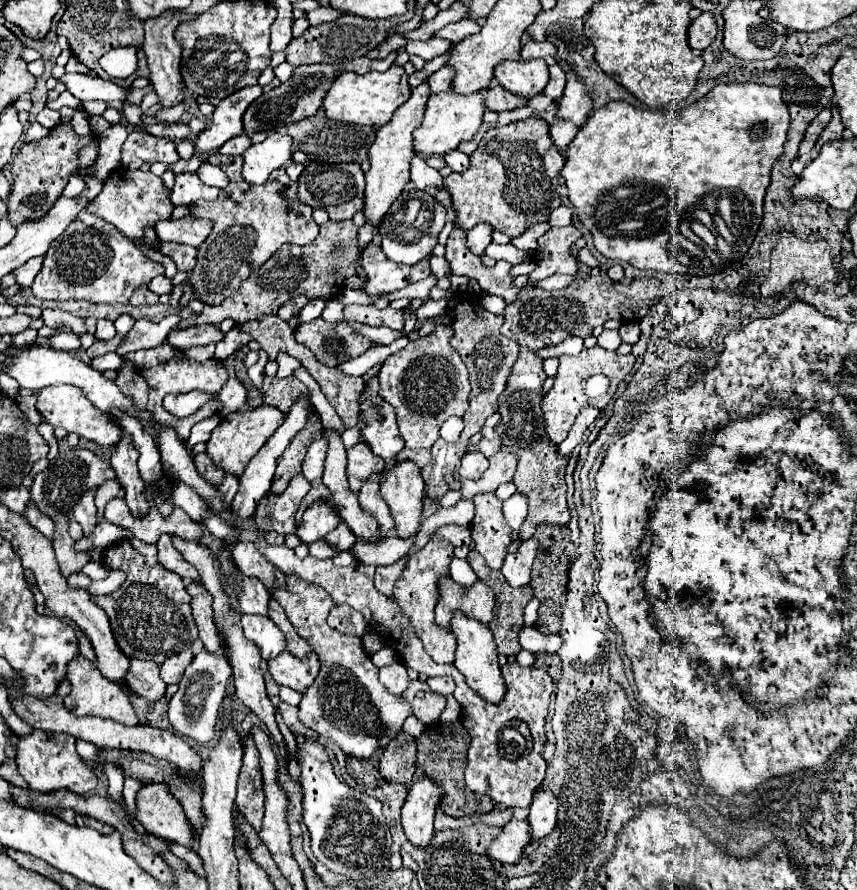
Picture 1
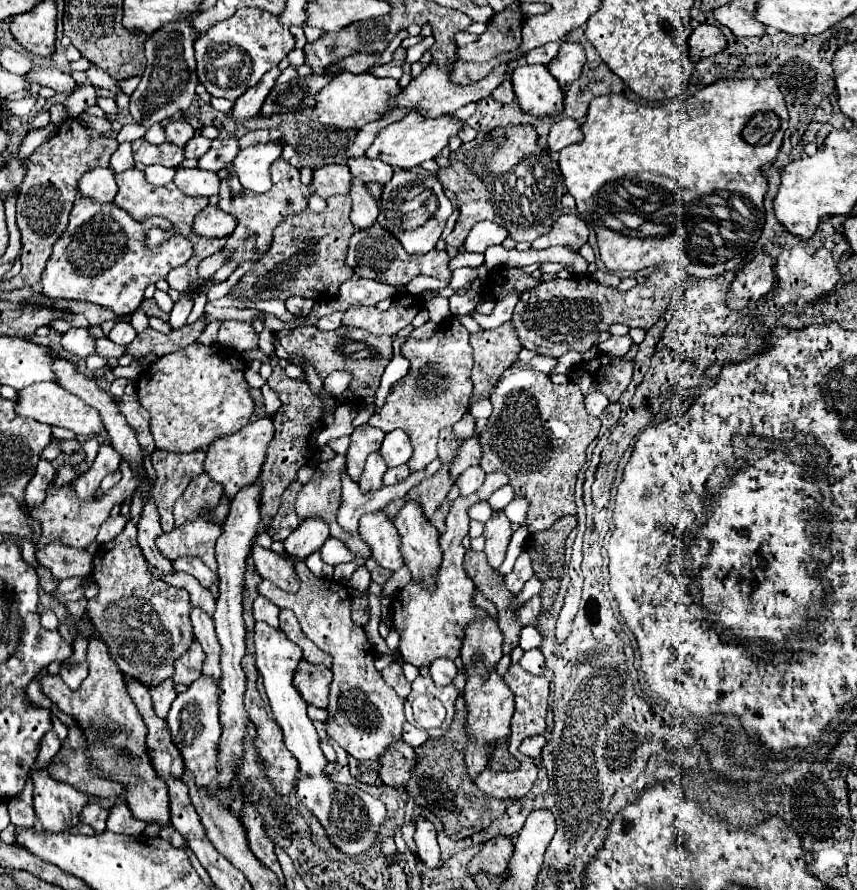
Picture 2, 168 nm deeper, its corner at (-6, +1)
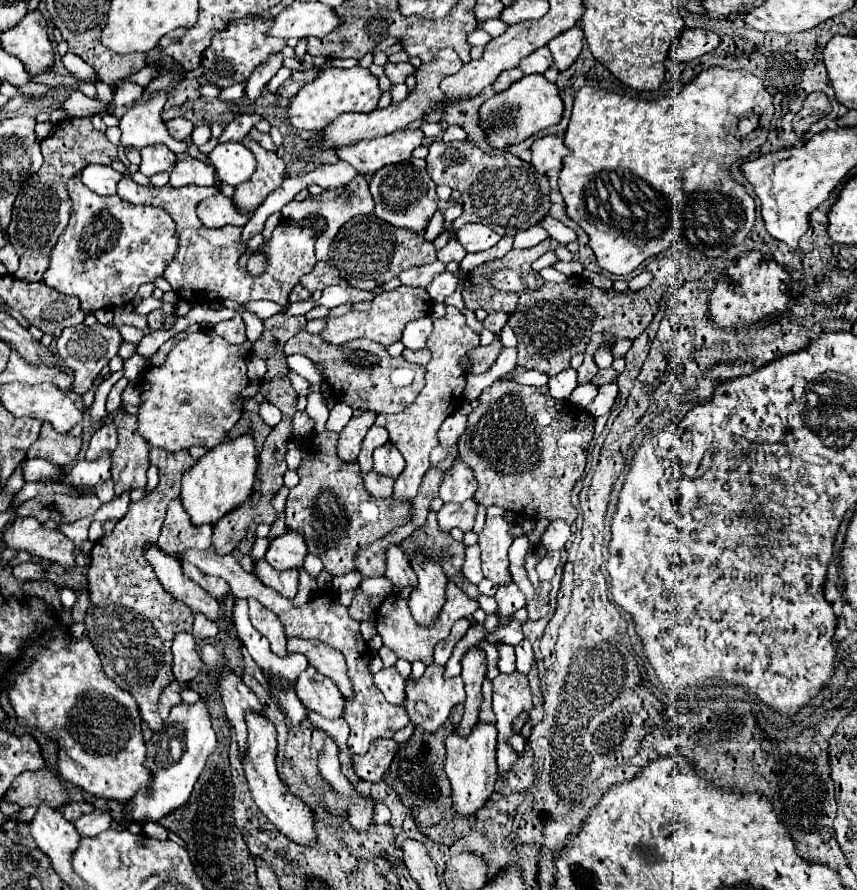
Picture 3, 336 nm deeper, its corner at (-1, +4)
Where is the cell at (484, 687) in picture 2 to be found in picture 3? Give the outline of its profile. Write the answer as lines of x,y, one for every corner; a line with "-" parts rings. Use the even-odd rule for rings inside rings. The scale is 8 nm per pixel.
478,722
470,736
450,734
446,738
446,762
444,772
452,786
452,808
456,816
472,816
476,810
484,806
484,802
496,790
496,726

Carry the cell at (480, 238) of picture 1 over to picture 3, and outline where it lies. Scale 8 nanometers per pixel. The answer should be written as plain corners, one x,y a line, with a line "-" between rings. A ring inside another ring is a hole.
466,224
458,230
458,242
464,246
466,252
482,252
498,244
500,236
492,232
484,224

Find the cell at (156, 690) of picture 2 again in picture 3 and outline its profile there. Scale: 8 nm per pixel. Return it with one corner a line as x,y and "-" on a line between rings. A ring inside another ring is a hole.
173,681
170,686
162,692
162,696
160,696
160,700
158,700
158,714
160,714
162,720
166,720
168,714
170,714
170,710
182,702
180,692
186,688
190,688
188,682
179,684
177,681

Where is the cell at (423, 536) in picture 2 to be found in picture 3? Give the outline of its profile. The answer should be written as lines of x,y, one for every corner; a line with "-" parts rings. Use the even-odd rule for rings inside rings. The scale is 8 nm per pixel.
414,556
412,566
418,576
418,588
412,590
408,606
416,624
432,626
444,606
448,580
442,576
440,566
430,564
430,560
422,560
422,556

